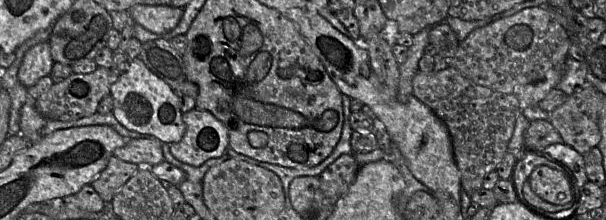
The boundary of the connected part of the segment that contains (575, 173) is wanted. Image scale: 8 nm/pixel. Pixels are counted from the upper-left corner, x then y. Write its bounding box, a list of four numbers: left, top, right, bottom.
[535,144,589,191]

